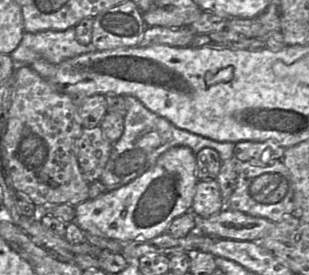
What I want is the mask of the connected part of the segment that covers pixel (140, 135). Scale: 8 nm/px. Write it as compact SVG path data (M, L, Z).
M125 96L125 99L126 115L124 116L124 132L120 139L113 144L110 157L99 178L99 181L105 185L107 192L116 190L141 176L154 166L164 152L173 147L188 147L194 154L197 154L203 148L212 148L219 154L222 162L235 158L234 143L217 142L179 129L168 120L147 109L137 98Z

